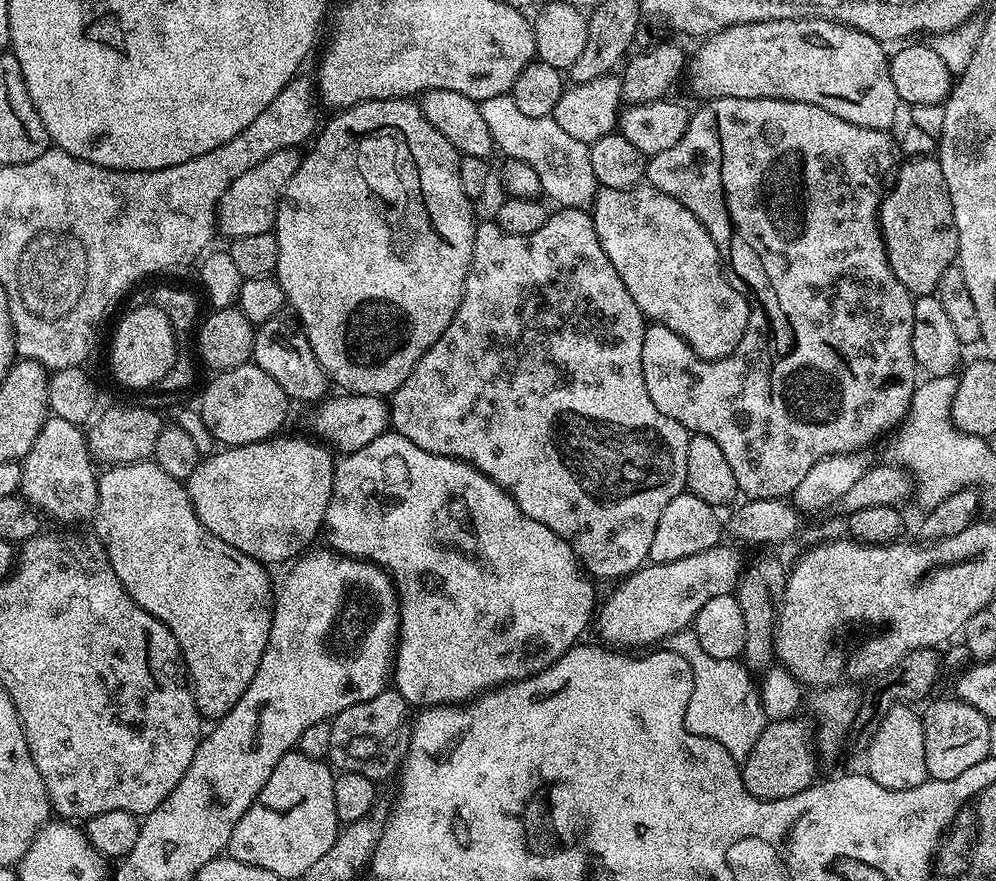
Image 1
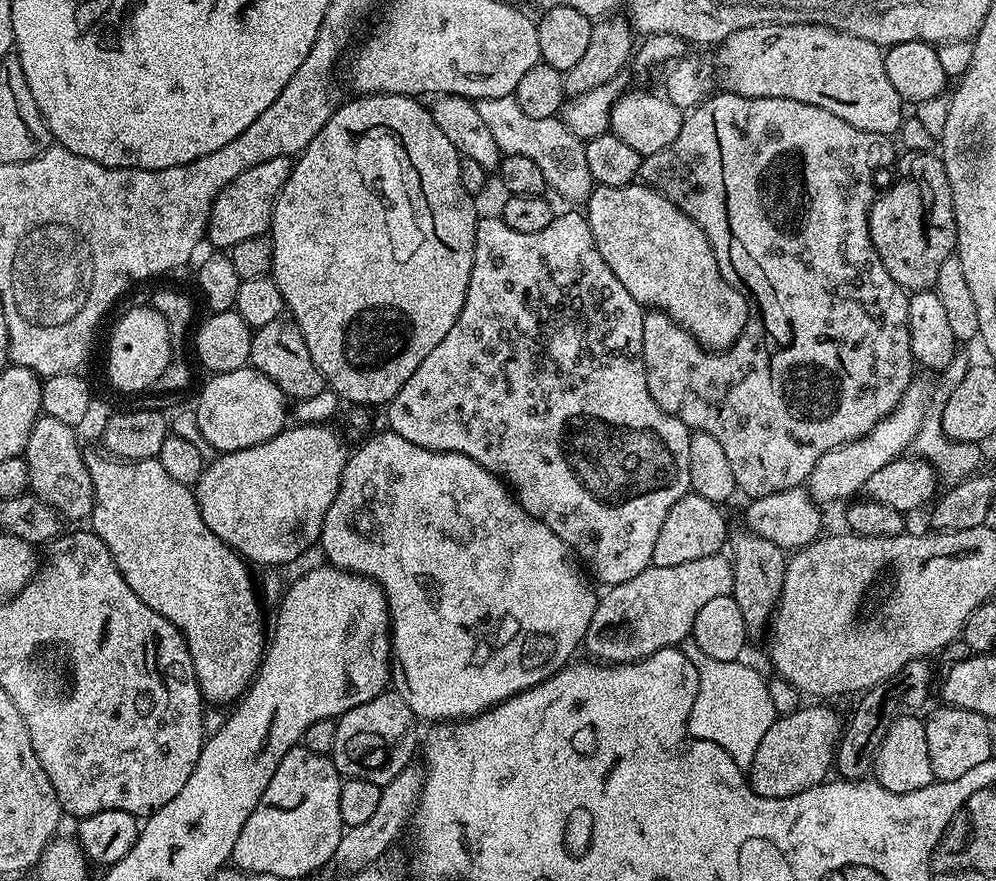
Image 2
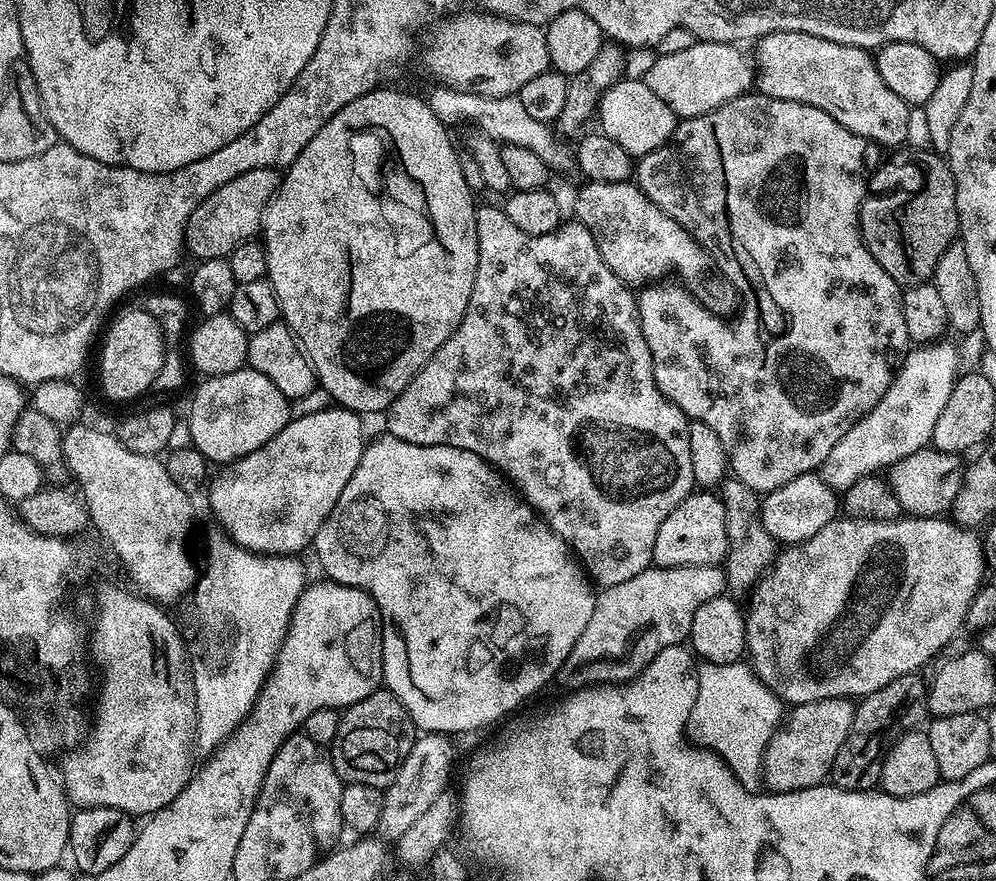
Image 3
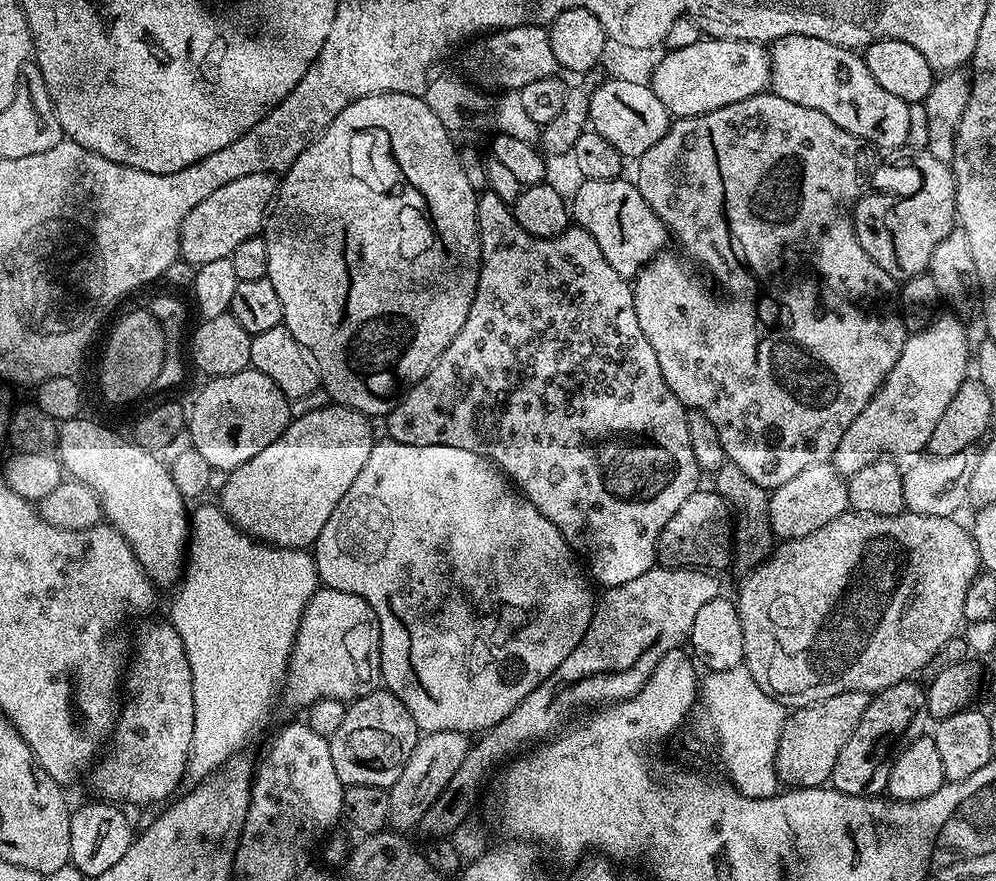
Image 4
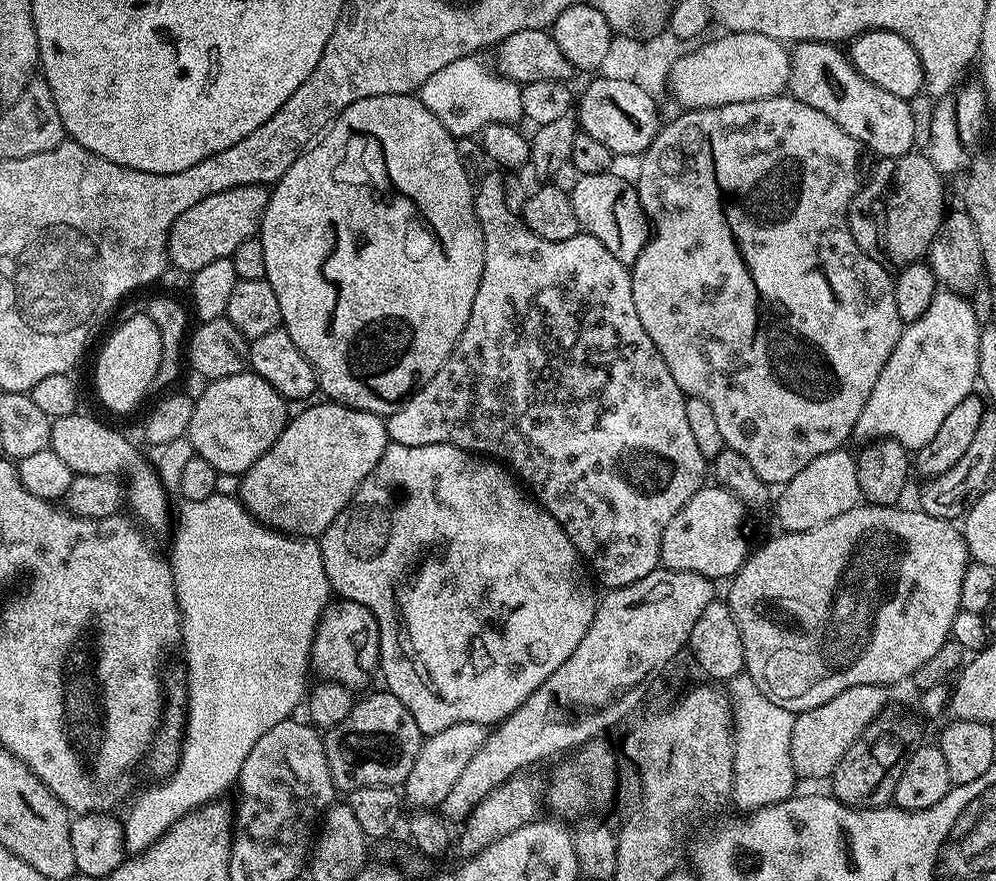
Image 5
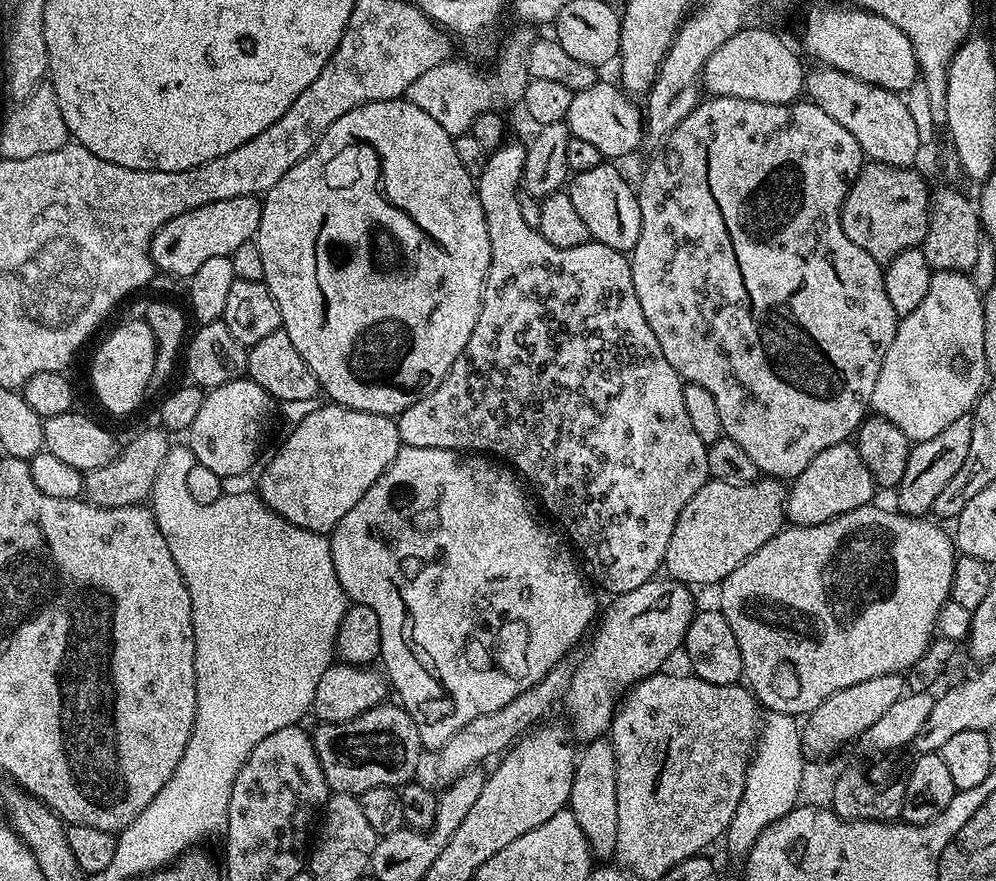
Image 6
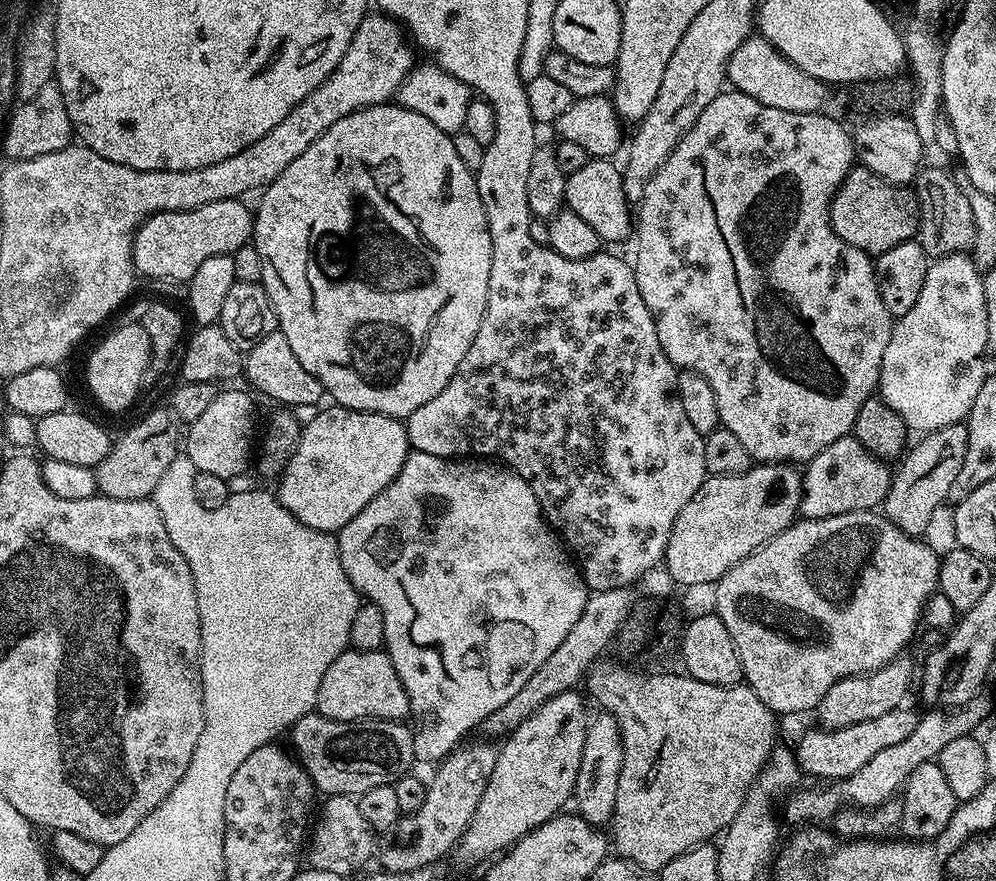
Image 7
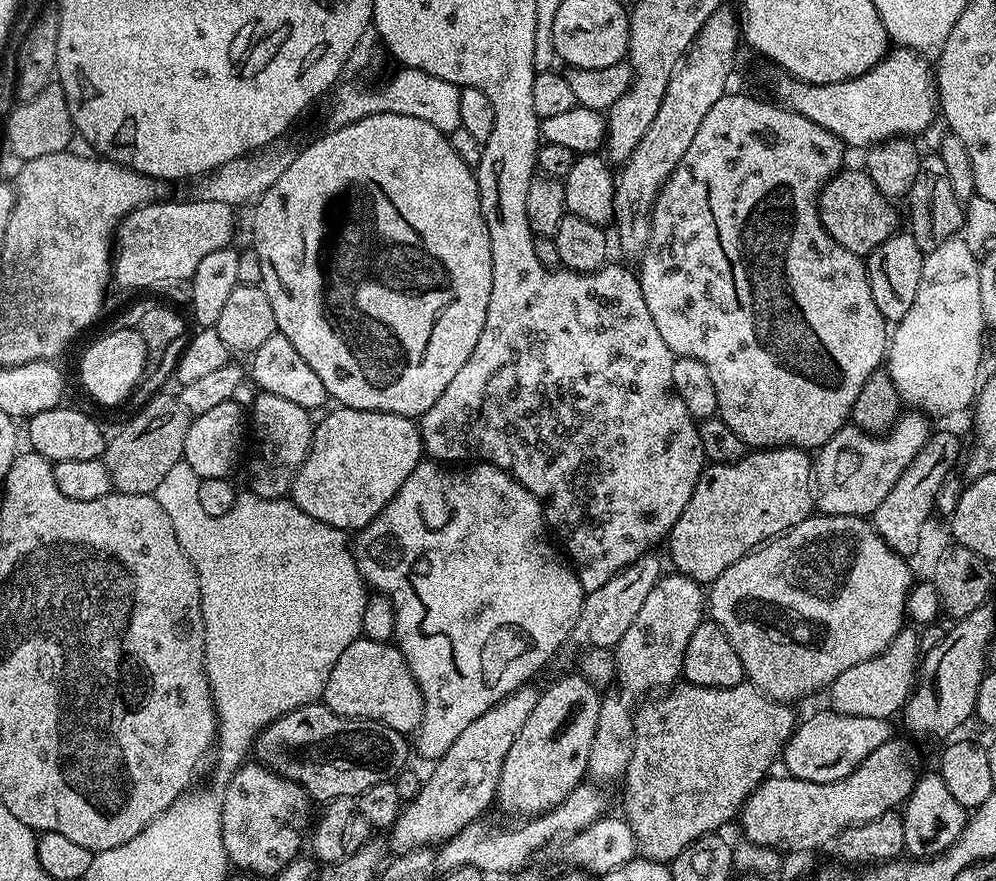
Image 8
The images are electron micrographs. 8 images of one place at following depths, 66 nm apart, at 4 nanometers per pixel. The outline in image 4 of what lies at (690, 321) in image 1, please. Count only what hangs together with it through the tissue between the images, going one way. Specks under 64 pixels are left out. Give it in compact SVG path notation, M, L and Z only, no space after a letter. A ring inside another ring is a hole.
M631 179L579 181L576 193L570 196L570 216L579 227L585 228L598 242L598 250L606 262L625 278L634 278L665 251L670 241L668 225L662 223L658 214L642 198Z

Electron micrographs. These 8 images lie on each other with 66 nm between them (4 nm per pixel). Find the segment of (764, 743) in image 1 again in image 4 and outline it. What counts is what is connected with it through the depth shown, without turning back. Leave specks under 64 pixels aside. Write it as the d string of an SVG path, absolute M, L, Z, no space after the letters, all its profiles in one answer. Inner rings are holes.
M847 692L795 709L787 717L778 738L775 769L779 783L797 788L827 785L832 779L834 761L842 746L850 742L850 734L854 734L854 726L858 726L862 714L866 714L869 699L869 693L866 692Z

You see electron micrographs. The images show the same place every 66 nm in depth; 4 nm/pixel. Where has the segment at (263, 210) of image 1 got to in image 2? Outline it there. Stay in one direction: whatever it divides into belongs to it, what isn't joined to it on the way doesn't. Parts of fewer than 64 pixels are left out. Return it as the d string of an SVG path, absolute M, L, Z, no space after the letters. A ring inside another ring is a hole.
M291 156L270 158L270 162L262 162L259 166L238 174L238 178L234 178L230 186L223 188L212 204L212 212L208 215L207 243L212 243L213 249L228 250L245 238L265 235L272 226L276 196L282 190L286 178L290 178L293 163Z

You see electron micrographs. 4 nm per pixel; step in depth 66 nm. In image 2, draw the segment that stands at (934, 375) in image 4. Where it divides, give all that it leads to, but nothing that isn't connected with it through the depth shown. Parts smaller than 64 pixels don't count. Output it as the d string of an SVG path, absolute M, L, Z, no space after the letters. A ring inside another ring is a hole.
M914 382L906 390L898 407L885 420L878 421L866 435L850 440L846 444L839 444L834 450L822 454L822 458L818 458L814 470L810 470L808 475L806 481L808 495L821 506L832 504L835 500L847 501L855 497L875 471L882 470L882 466L909 451L912 439L918 434L918 426L924 417L926 405L929 403L927 400L927 386Z

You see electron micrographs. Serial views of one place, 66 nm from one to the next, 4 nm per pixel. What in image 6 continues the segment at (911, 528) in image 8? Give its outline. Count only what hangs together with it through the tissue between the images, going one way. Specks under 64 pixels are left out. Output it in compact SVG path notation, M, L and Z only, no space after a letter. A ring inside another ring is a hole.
M971 415L954 418L946 430L934 434L934 438L921 440L912 444L912 453L906 462L906 474L902 474L902 482L895 493L899 511L905 516L923 517L932 512L934 498L946 490L946 485L958 470L962 470L962 462L966 462L966 454L970 454L970 434L972 433Z

